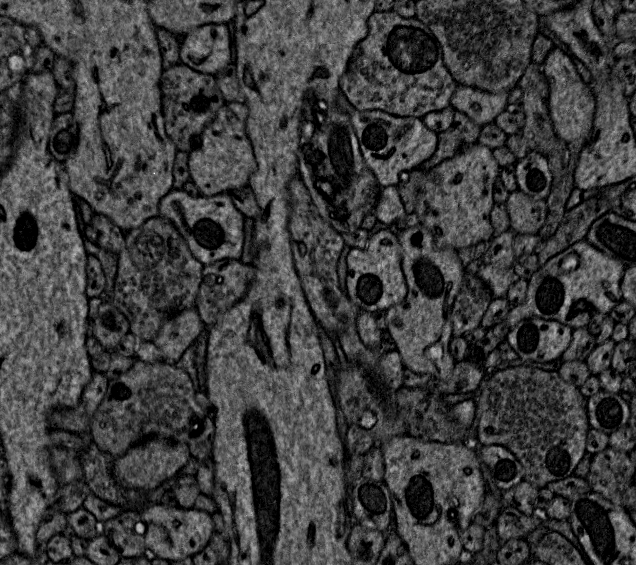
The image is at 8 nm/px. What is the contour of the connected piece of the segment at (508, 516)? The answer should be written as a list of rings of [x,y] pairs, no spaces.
[[[512,506],[503,507],[495,522],[498,537],[503,543],[514,538],[525,539],[542,519],[541,515],[528,516]]]

